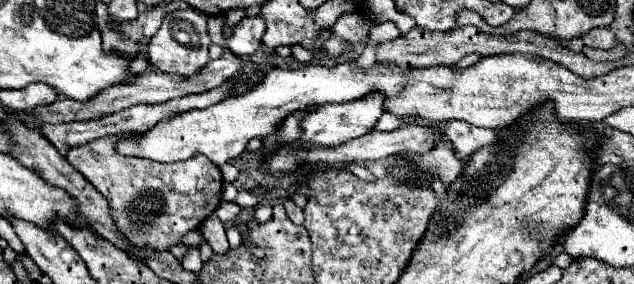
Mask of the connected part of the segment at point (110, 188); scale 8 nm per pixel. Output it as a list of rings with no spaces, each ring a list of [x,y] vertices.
[[[103,137],[73,147],[69,163],[111,203],[111,217],[129,247],[127,255],[139,263],[145,263],[145,259],[133,251],[135,247],[169,251],[189,231],[197,229],[221,201],[221,171],[203,155],[179,163],[155,163],[151,159],[123,157],[115,151],[115,137]]]

